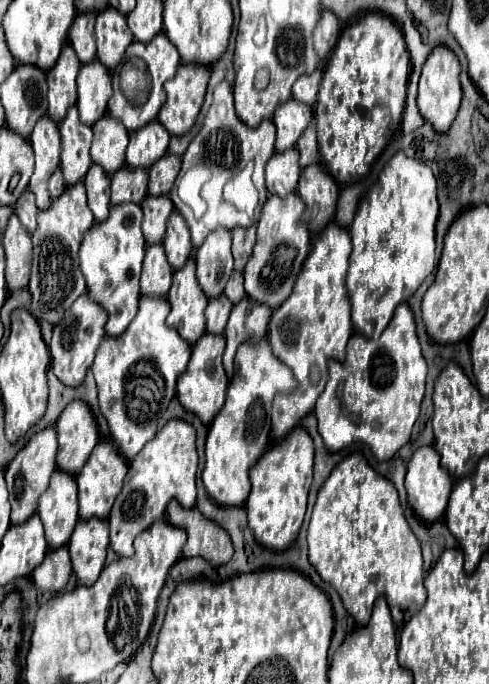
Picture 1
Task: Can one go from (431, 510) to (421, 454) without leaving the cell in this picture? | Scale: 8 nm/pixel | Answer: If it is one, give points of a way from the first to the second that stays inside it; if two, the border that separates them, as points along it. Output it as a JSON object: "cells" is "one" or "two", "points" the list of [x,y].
{"cells":"one","points":[[425,469],[421,463]]}

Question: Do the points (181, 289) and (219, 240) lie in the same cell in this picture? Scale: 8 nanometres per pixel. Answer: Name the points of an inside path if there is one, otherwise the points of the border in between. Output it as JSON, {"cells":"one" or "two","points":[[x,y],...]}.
{"cells":"two","points":[[192,256],[196,260],[196,277],[199,286],[202,288],[202,291],[204,291],[204,293],[209,298]]}

